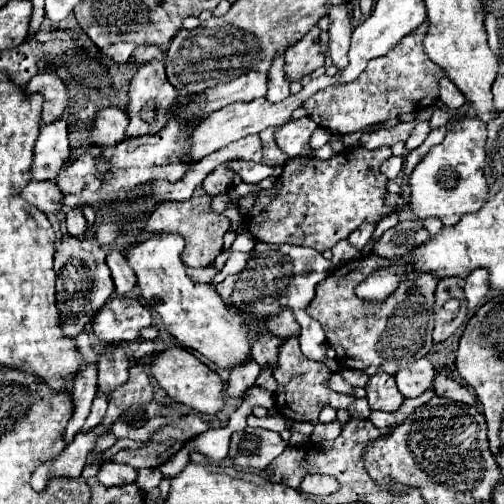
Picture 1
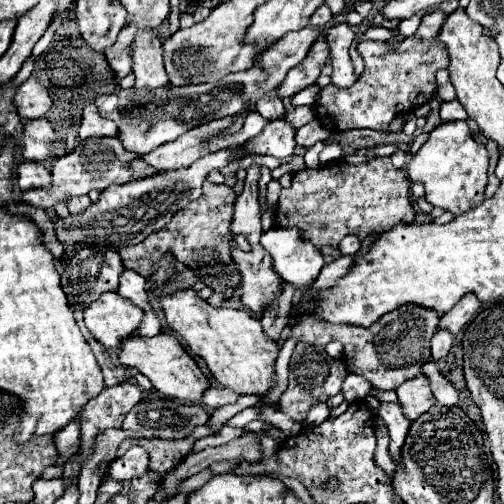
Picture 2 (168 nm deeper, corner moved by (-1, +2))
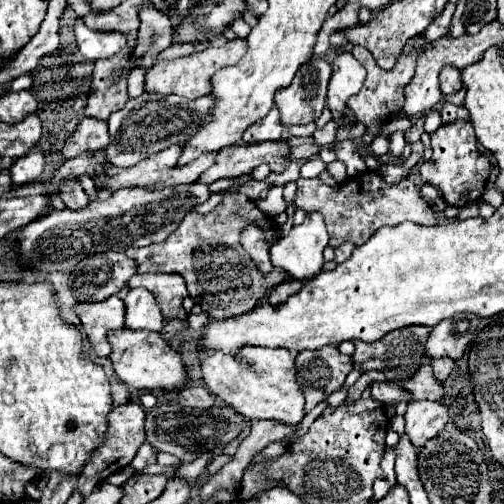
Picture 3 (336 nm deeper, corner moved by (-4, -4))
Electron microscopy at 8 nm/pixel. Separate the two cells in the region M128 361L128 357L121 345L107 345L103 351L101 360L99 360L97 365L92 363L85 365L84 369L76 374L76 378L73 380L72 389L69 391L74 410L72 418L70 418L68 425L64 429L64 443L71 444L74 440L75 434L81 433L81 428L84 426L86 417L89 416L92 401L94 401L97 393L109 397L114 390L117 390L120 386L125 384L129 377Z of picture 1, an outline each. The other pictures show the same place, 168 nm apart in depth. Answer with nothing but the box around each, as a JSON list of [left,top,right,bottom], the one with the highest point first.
[[97,345,129,397],[63,363,98,444]]

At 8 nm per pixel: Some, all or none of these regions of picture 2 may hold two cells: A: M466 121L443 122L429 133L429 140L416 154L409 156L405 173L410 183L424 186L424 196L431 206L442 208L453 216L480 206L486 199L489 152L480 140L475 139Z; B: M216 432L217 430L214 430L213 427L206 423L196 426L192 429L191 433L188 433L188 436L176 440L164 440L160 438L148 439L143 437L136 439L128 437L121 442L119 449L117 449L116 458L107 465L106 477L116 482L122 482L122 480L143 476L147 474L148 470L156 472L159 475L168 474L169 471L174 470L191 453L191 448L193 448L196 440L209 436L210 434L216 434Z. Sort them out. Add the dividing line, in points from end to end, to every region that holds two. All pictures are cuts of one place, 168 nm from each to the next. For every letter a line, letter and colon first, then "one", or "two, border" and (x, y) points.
A: one
B: two, border (116, 457), (137, 444), (147, 453), (148, 469)

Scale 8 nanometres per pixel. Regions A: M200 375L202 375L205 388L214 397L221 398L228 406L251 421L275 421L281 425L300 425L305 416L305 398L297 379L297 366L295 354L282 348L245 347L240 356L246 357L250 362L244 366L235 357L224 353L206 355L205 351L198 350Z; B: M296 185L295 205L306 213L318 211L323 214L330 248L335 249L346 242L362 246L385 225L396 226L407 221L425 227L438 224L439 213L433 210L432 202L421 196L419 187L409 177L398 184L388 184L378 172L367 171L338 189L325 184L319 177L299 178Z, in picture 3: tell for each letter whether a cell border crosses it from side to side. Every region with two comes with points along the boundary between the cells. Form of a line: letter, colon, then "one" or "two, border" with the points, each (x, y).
A: one
B: one

